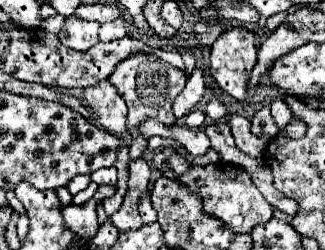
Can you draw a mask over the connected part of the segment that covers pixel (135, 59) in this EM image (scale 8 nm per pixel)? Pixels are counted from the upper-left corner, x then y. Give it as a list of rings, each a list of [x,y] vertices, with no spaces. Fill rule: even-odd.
[[[133,53],[127,57],[127,61],[121,61],[115,67],[115,73],[111,73],[111,77],[107,79],[109,83],[113,83],[119,91],[119,95],[125,99],[129,115],[127,115],[127,125],[129,125],[129,133],[131,133],[131,149],[129,149],[129,163],[133,163],[135,159],[141,157],[141,153],[147,149],[147,139],[141,135],[139,125],[143,121],[159,121],[167,127],[175,125],[175,115],[173,115],[173,101],[179,95],[179,91],[185,87],[185,73],[175,69],[173,65],[167,65],[165,61],[159,61],[159,57],[155,57],[153,53]]]

